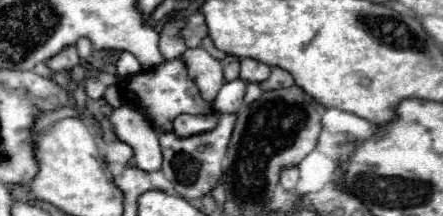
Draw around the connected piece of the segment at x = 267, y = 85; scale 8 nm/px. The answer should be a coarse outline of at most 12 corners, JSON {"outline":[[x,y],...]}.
{"outline":[[281,67],[261,83],[263,91],[291,87],[295,79]]}

